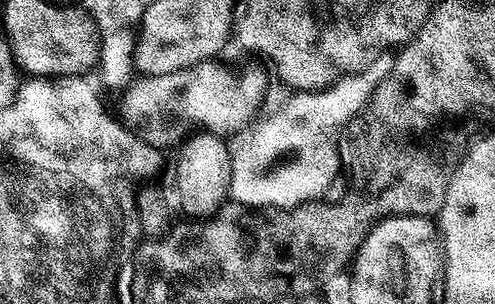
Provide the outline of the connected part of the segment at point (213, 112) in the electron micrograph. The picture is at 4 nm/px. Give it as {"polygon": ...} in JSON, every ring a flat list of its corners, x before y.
{"polygon":[[211,59,173,74,158,77,138,75,123,92,124,123,142,140,162,150,168,150,172,144,180,145,202,126,218,134,228,134,243,127,261,108,265,80,257,72,239,80,219,63]]}

